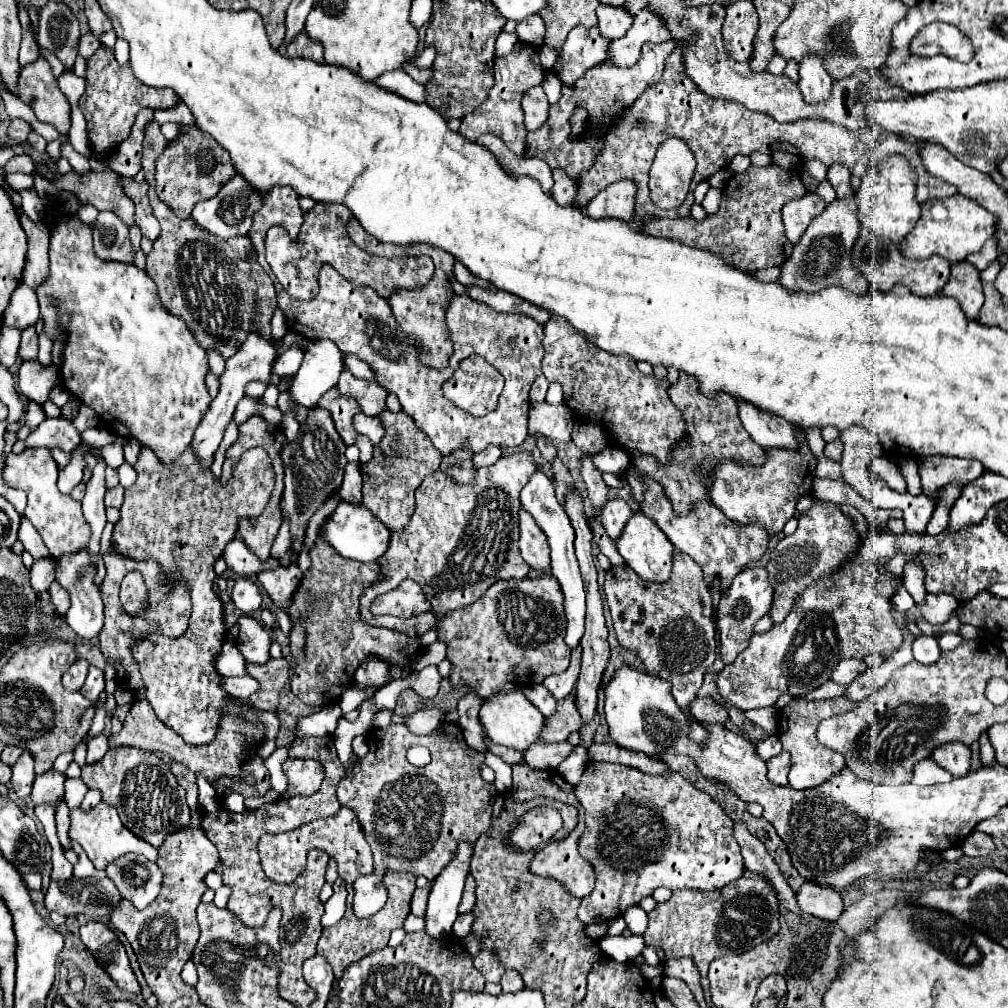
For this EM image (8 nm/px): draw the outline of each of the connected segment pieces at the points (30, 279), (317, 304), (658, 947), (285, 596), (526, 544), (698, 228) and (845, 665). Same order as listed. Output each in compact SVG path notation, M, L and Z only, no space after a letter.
M19 210L19 220L29 244L23 268L23 282L29 288L37 288L49 278L49 230L41 222L31 222L23 210Z
M323 266L319 273L319 292L315 300L303 302L291 298L277 282L273 272L269 272L269 276L277 288L279 308L287 316L289 330L303 334L309 340L327 338L335 342L341 352L355 354L359 360L367 362L375 374L375 382L399 398L403 412L415 420L417 428L429 436L431 444L443 456L461 448L481 452L489 444L499 448L517 448L523 444L527 436L529 388L541 374L541 360L545 354L541 344L543 326L533 318L523 314L495 312L493 308L483 306L481 302L473 302L465 296L451 298L449 306L459 306L459 362L471 354L479 354L505 378L497 408L483 418L475 418L443 396L441 386L451 378L455 364L449 364L447 368L423 366L413 340L405 336L391 312L389 302L377 296L375 290L363 286L357 288L341 278L331 266Z
M745 872L743 878L723 886L721 890L713 890L713 892L703 892L703 890L675 890L671 894L671 898L663 904L657 904L657 908L653 912L647 914L649 918L649 926L643 934L643 940L647 946L651 946L657 956L663 960L669 958L681 958L681 956L691 956L693 962L697 964L699 972L701 972L701 986L705 992L705 1000L707 1006L714 1007L709 1000L709 980L707 980L707 970L709 964L725 954L743 954L751 948L755 948L761 942L767 942L769 938L773 938L779 930L779 908L777 908L777 898L771 890L769 884L761 882L757 878L757 874L749 874Z
M291 564L289 568L275 568L275 570L265 570L257 574L265 594L273 600L277 608L283 612L289 612L289 606L293 602L293 592L297 590L303 574L297 568L297 564Z
M519 510L519 552L533 570L549 568L549 544L527 510Z
M749 166L743 174L733 174L727 182L721 198L719 212L697 222L687 218L651 218L645 222L645 232L649 236L679 240L691 248L711 250L721 256L729 266L737 266L743 272L753 272L769 266L779 266L789 258L791 244L785 238L781 208L793 198L801 198L805 188L797 170L781 170L777 166Z
M847 658L847 660L841 660L835 670L831 672L831 680L835 684L841 684L841 686L847 686L849 682L853 682L853 678L857 678L857 674L861 674L865 670L865 662L863 660L853 660L853 658Z

